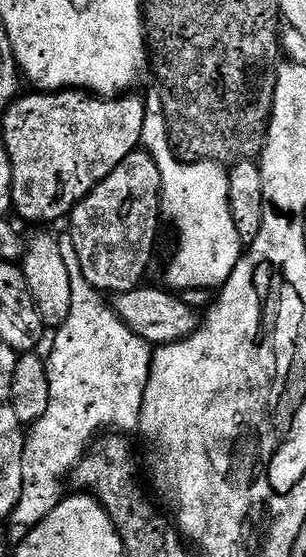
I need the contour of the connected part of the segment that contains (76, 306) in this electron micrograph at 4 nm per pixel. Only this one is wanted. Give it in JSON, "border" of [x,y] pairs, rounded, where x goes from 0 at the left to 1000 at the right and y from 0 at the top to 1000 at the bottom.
{"border":[[[209,418],[186,433],[229,496],[225,564],[186,591],[163,636],[144,646],[163,693],[160,727],[141,750],[105,765],[88,781],[72,819],[72,855],[118,855],[118,862],[137,865],[209,865],[209,856],[275,822],[317,779],[343,772],[431,779],[454,770],[467,709],[477,707],[503,630],[500,619],[441,603],[359,551],[356,540],[284,506],[232,418]]]}

